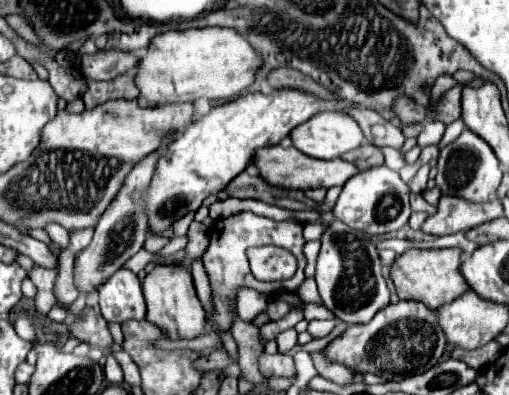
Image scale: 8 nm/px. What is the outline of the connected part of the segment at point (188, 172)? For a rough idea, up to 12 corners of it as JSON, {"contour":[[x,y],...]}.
{"contour":[[298,90],[214,106],[160,156],[142,202],[148,234],[224,190],[322,110],[374,146],[402,130],[368,108]]}

